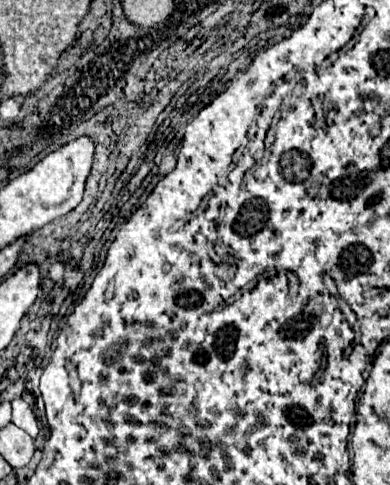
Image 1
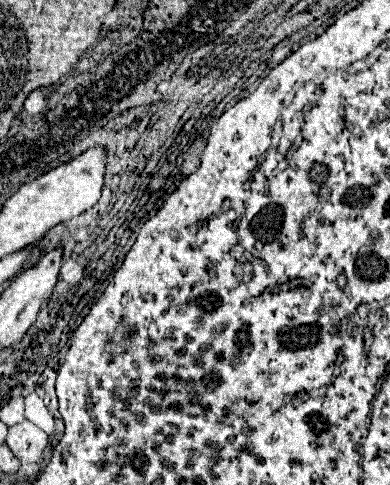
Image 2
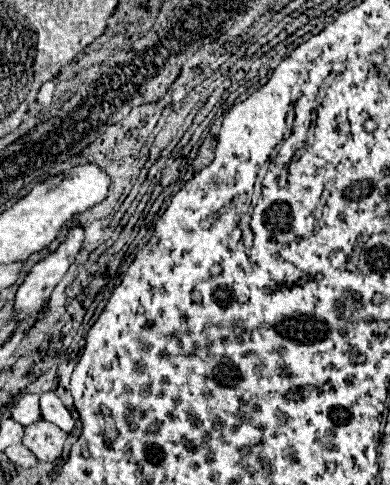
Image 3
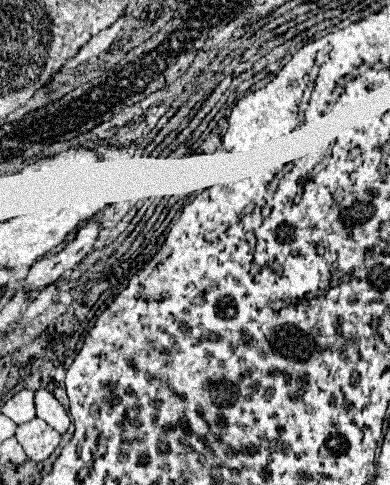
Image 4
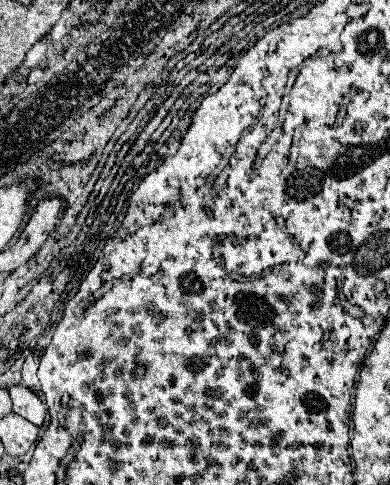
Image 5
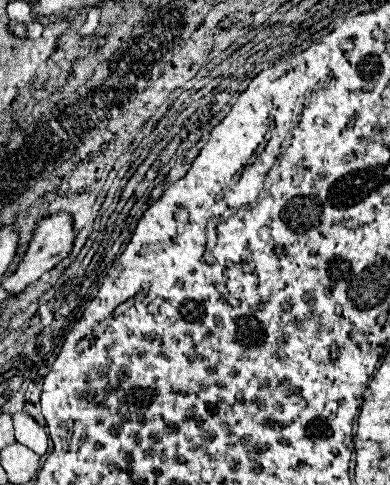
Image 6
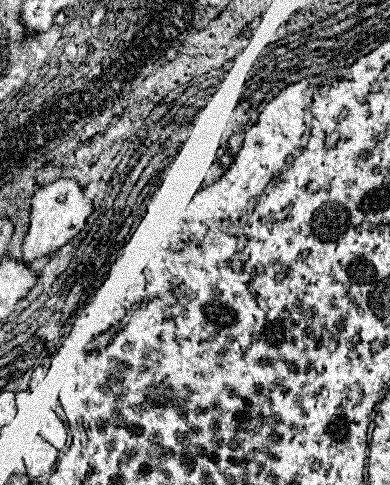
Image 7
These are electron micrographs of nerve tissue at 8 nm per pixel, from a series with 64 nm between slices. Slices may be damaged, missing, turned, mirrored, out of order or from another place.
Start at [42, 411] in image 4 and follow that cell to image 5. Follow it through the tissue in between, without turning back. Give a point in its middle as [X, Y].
[25, 402]

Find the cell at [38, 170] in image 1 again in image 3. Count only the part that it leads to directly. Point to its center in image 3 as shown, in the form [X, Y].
[30, 225]

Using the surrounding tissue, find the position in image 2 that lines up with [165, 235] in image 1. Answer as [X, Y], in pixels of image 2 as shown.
[185, 235]

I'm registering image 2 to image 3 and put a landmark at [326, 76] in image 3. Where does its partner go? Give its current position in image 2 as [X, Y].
[316, 85]

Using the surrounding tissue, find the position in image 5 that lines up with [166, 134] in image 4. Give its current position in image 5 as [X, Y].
[125, 140]

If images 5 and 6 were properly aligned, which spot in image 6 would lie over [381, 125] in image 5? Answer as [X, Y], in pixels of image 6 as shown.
[383, 152]

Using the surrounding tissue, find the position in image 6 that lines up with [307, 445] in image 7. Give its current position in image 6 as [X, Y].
[286, 441]

